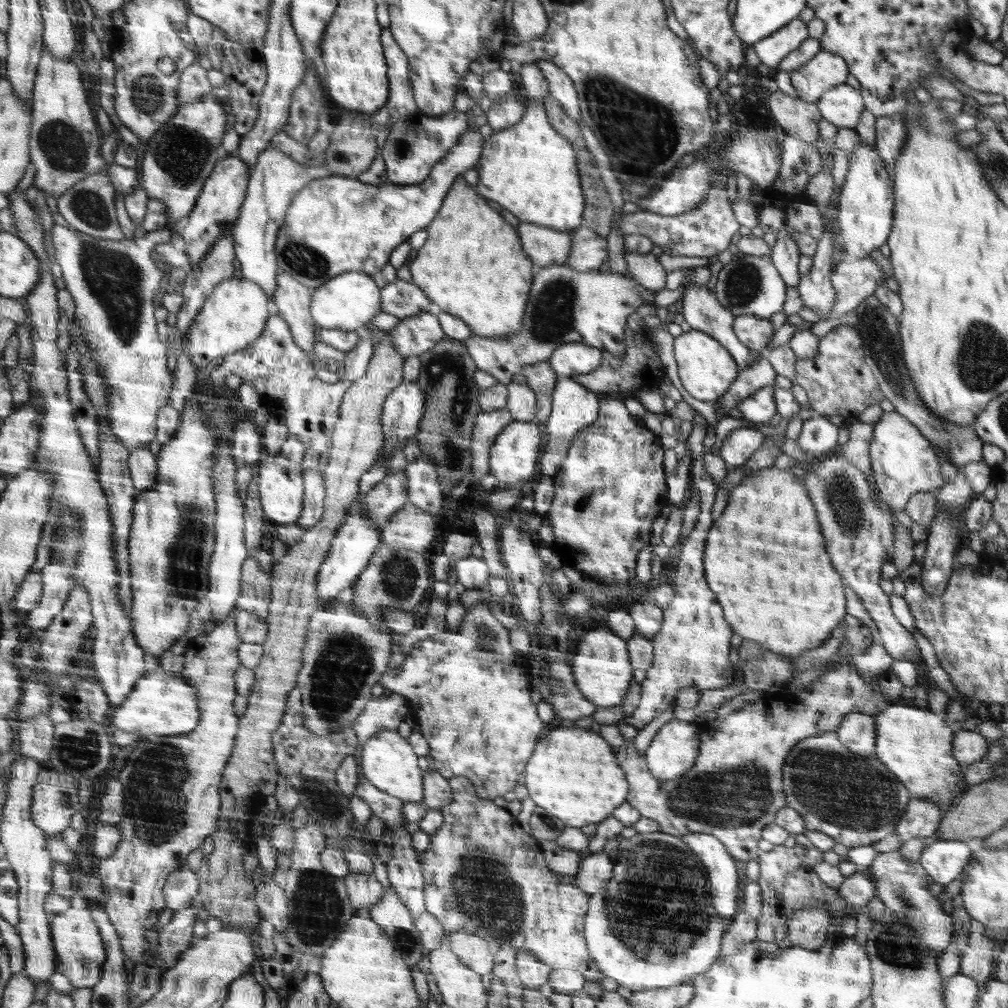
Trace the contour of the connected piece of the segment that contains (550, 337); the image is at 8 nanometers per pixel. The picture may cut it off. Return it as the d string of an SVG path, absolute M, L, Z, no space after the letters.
M552 264L541 267L536 276L532 304L528 304L528 320L523 320L518 332L504 338L472 335L464 341L477 369L491 373L502 384L512 382L515 374L522 374L524 366L548 361L556 348L571 342L584 343L623 358L626 320L654 296L652 289L638 283L630 273L577 271L566 264Z

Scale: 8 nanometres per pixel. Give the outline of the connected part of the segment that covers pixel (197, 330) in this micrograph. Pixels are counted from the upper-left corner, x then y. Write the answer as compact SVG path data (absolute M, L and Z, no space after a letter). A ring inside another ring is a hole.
M226 279L208 298L198 320L194 322L188 334L186 352L192 362L199 368L201 359L216 360L219 356L226 358L250 346L263 334L270 317L268 312L268 294L264 288L248 279Z

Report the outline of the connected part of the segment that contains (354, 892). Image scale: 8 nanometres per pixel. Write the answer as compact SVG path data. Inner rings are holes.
M350 872L343 879L350 904L358 913L367 905L370 908L370 905L380 900L386 890L374 873Z

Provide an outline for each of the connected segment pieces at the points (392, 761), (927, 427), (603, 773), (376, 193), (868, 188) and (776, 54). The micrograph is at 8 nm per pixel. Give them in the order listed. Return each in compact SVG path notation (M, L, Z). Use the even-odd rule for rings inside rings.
M382 730L360 745L359 768L361 776L382 792L396 796L404 803L422 802L422 772L418 768L416 754L398 731Z
M872 295L860 302L856 309L845 315L814 323L810 331L822 338L827 332L832 332L844 324L854 326L858 330L858 334L862 338L862 348L864 348L867 366L876 378L880 392L884 394L884 398L892 402L894 410L907 417L913 425L916 425L916 428L919 428L919 431L930 441L932 448L936 447L936 449L946 451L948 459L952 459L956 468L963 468L969 462L982 462L983 442L976 434L974 427L942 422L938 416L934 416L930 412L930 408L924 406L922 400L918 399L916 388L914 388L910 374L908 374L903 362L899 321L886 306L880 303L876 296Z
M557 723L536 744L524 771L524 784L536 805L567 826L580 829L606 820L630 794L626 773L600 734Z
M468 128L459 144L417 185L364 184L355 177L329 175L312 179L295 196L275 243L279 271L290 273L308 288L318 288L344 272L376 274L386 264L396 246L414 232L426 230L439 215L450 186L459 174L479 163L485 138L479 128Z
M862 140L857 148L848 152L849 168L839 200L840 238L844 246L843 256L866 258L876 248L886 244L892 230L892 212L895 198L890 190L890 176L876 146L868 146Z
M794 19L752 46L762 65L777 68L778 63L792 50L796 50L800 43L808 37L807 22L802 19Z

